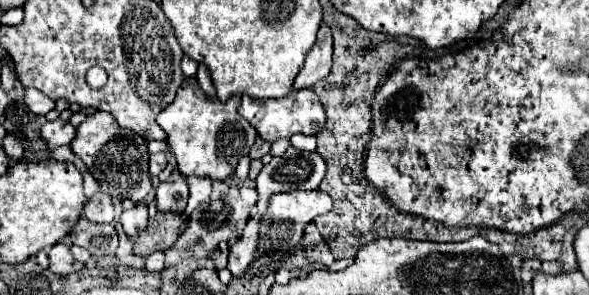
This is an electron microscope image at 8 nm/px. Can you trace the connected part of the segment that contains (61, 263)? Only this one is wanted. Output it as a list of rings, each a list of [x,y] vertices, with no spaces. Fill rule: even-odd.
[[[55,243],[55,247],[49,249],[49,271],[55,275],[69,275],[83,269],[83,263],[77,263],[71,255],[71,247],[65,243]]]

